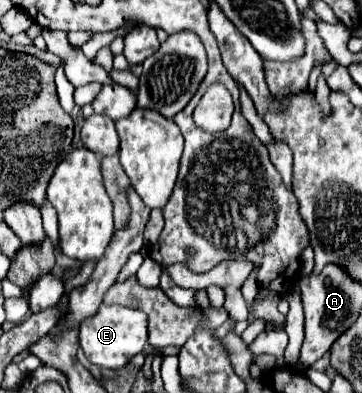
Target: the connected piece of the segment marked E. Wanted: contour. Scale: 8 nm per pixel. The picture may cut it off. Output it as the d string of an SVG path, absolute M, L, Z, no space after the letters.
M102 305L96 315L80 323L80 347L88 361L106 369L122 369L134 355L138 355L148 339L146 315L138 309Z

